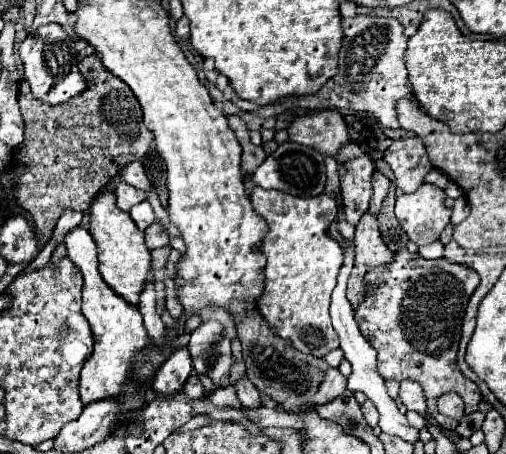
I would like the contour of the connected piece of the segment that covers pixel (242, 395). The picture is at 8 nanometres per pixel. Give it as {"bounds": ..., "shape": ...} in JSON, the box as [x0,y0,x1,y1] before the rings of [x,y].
{"bounds":[234,377,262,409],"shape":[[[242,377],[238,383],[234,383],[236,391],[238,391],[238,399],[240,403],[246,407],[246,409],[260,409],[262,407],[262,399],[260,399],[260,393],[258,389],[250,383],[248,377]]]}

